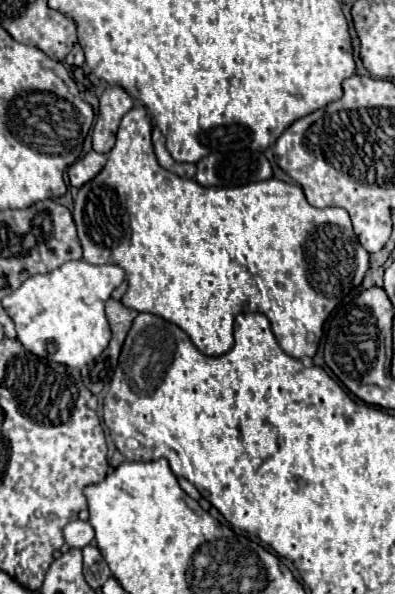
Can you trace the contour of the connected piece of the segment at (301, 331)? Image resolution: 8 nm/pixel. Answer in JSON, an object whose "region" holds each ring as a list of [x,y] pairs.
{"region":[[[135,106],[133,110],[129,110],[121,120],[121,126],[117,132],[117,142],[111,148],[111,152],[107,154],[107,162],[105,162],[103,170],[93,180],[89,180],[87,184],[83,184],[79,188],[77,198],[75,198],[73,218],[77,224],[79,242],[83,246],[83,260],[89,264],[123,266],[125,278],[127,278],[127,292],[123,294],[121,304],[127,308],[133,308],[137,312],[157,314],[157,316],[165,318],[167,322],[177,324],[181,330],[185,330],[189,334],[193,344],[207,356],[221,356],[233,348],[233,320],[235,320],[235,314],[247,312],[247,304],[249,304],[249,312],[261,312],[269,318],[279,346],[289,356],[293,356],[293,358],[315,356],[327,316],[331,314],[335,304],[341,302],[345,292],[351,292],[353,288],[357,288],[361,284],[365,270],[369,268],[369,252],[359,244],[359,240],[351,228],[349,214],[343,208],[315,208],[305,200],[301,186],[287,184],[277,178],[269,178],[269,180],[261,180],[261,182],[253,182],[253,184],[245,184],[245,186],[237,186],[237,188],[217,188],[217,186],[205,188],[205,186],[197,184],[195,180],[179,178],[177,174],[159,166],[155,152],[153,152],[153,144],[151,144],[151,130],[153,130],[153,124],[151,124],[151,116],[147,114],[145,106]]]}

